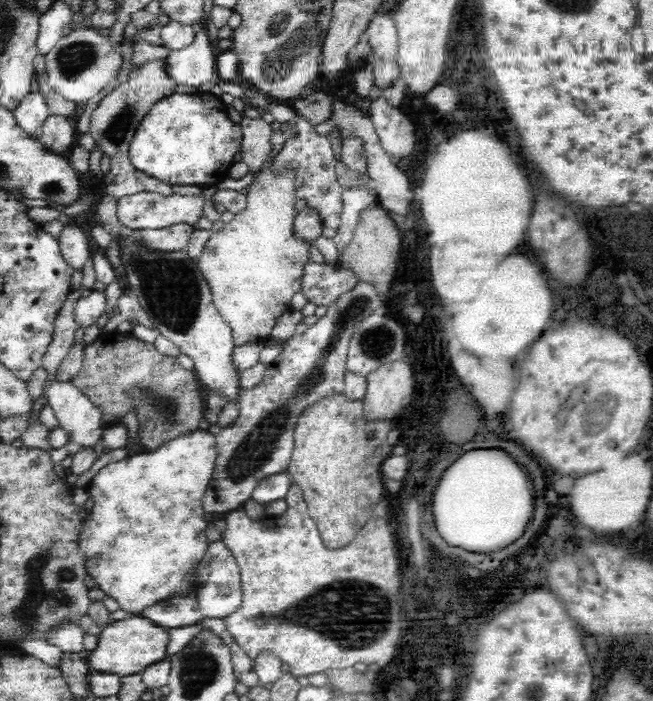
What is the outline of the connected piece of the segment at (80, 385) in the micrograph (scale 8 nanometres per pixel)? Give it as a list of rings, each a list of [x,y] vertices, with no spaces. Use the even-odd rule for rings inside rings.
[[[100,332],[94,342],[85,344],[82,368],[69,381],[100,409],[104,427],[123,423],[124,417],[133,411],[138,421],[137,442],[146,452],[201,427],[201,384],[195,371],[184,369],[177,357],[162,355],[154,343],[140,342],[130,332]]]

